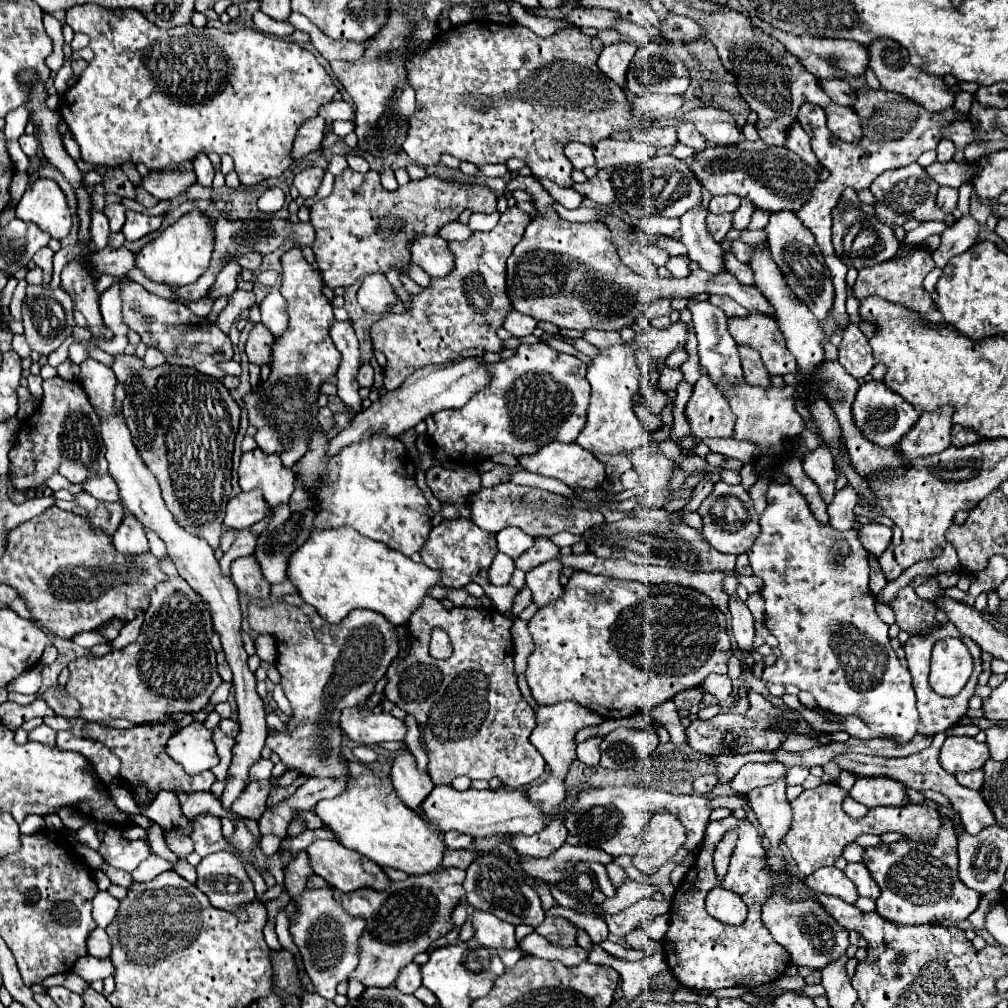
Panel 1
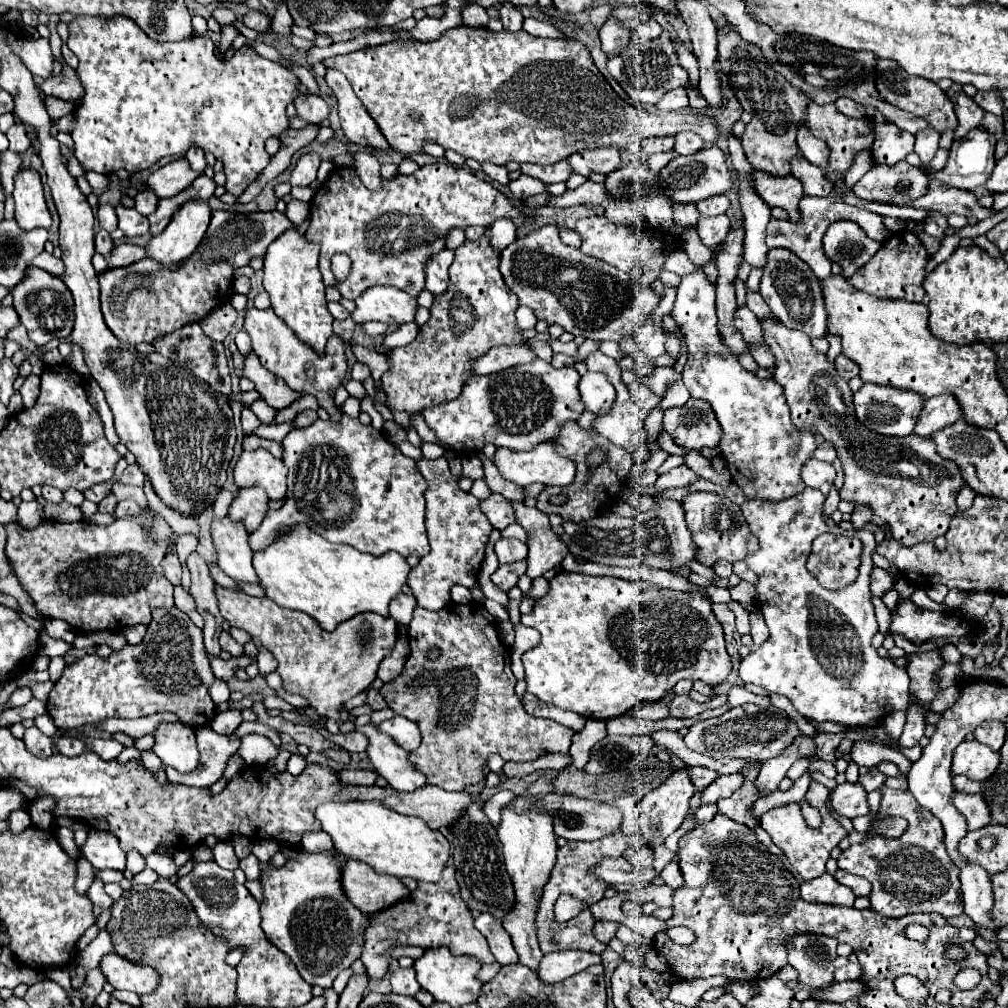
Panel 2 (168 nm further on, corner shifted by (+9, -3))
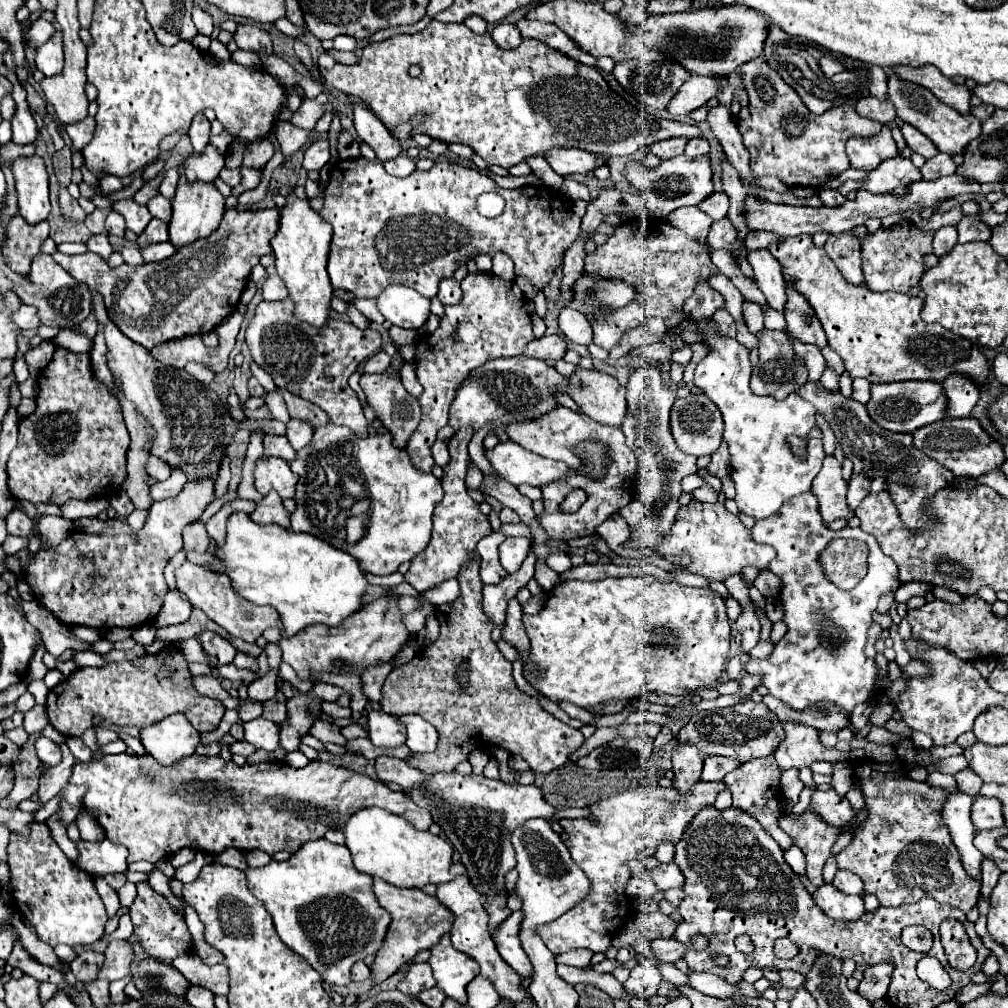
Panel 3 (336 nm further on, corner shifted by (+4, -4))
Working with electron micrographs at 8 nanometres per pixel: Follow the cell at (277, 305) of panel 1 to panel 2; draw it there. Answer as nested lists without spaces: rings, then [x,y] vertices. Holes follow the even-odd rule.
[[[255,307],[249,309],[245,313],[243,329],[249,333],[253,341],[253,353],[259,357],[259,361],[263,361],[263,365],[267,365],[271,373],[277,373],[279,379],[283,379],[293,391],[313,395],[319,401],[319,405],[329,413],[329,419],[339,421],[341,411],[335,405],[335,389],[343,383],[343,377],[347,373],[347,359],[345,359],[347,343],[339,335],[333,333],[331,339],[327,341],[323,355],[319,355],[307,343],[299,341],[295,333],[291,333],[291,329],[275,315],[271,307],[263,311]]]

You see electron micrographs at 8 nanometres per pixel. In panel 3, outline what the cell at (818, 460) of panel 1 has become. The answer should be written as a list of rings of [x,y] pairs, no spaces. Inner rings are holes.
[[[834,456],[824,458],[822,470],[812,482],[812,492],[818,496],[824,522],[832,522],[836,518],[848,520],[854,516],[846,504],[846,482],[842,478],[842,464]]]

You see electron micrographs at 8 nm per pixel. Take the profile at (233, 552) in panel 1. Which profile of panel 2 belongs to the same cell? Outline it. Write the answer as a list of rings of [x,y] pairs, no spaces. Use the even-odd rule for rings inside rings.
[[[343,415],[341,423],[317,419],[307,429],[293,429],[283,439],[285,455],[283,463],[289,469],[287,475],[287,497],[281,509],[269,511],[265,521],[257,531],[249,535],[249,545],[253,551],[265,549],[277,537],[279,527],[307,525],[311,531],[319,533],[331,543],[353,545],[355,549],[371,555],[383,555],[395,551],[403,557],[417,555],[423,557],[429,551],[427,529],[425,529],[425,491],[427,483],[417,469],[415,459],[405,457],[387,437],[375,427],[365,427],[359,419]]]

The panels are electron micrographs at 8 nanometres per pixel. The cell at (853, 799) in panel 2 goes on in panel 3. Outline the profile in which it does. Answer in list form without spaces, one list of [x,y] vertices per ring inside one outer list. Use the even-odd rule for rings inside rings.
[[[814,790],[812,794],[812,804],[810,804],[824,820],[832,822],[832,826],[848,826],[850,820],[854,818],[854,810],[848,802],[846,796],[840,796],[836,790],[820,792]]]

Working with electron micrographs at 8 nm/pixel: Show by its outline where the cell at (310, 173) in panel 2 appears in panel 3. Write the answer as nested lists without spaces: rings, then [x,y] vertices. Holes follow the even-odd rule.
[[[316,140],[308,146],[308,150],[304,152],[304,170],[316,170],[320,172],[320,168],[330,160],[330,152],[328,152],[328,140]]]

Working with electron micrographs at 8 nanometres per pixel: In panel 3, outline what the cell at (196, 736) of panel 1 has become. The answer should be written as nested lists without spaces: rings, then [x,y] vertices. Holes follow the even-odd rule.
[[[172,714],[140,730],[140,740],[150,756],[162,764],[172,764],[196,752],[200,734],[192,728],[184,714]]]

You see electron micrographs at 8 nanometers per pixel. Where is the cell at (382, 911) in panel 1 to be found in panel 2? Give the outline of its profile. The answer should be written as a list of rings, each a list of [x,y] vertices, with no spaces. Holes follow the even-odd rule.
[[[445,867],[443,877],[437,883],[419,883],[409,901],[399,901],[397,905],[369,917],[363,961],[371,979],[381,979],[385,975],[391,961],[387,951],[395,945],[417,945],[423,949],[447,945],[453,955],[471,955],[483,965],[495,963],[485,937],[473,927],[473,915],[459,895],[455,872],[453,867]]]

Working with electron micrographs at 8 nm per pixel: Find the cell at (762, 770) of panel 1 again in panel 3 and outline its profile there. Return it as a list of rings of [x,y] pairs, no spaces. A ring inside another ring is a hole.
[[[700,782],[700,786],[696,786],[696,790],[692,790],[692,794],[680,798],[680,794],[676,794],[676,790],[672,790],[672,788],[660,788],[656,784],[648,784],[648,786],[638,786],[638,788],[626,790],[622,794],[610,796],[604,802],[594,804],[590,808],[588,818],[578,818],[578,820],[562,818],[560,824],[566,830],[566,836],[562,836],[562,840],[568,846],[568,850],[572,854],[572,860],[576,860],[576,866],[588,876],[590,894],[582,902],[578,902],[576,908],[570,908],[568,912],[564,912],[560,918],[556,918],[546,928],[540,928],[540,938],[544,940],[548,950],[552,954],[570,952],[570,950],[576,950],[576,948],[588,948],[592,952],[606,952],[608,946],[612,944],[612,938],[614,938],[616,930],[618,930],[618,916],[628,916],[628,912],[630,912],[630,900],[624,894],[624,884],[630,878],[630,870],[624,864],[632,858],[652,856],[656,852],[656,846],[662,840],[670,840],[670,842],[676,844],[682,838],[684,828],[690,824],[690,820],[702,808],[712,806],[716,796],[722,790],[728,790],[728,786],[724,782]]]

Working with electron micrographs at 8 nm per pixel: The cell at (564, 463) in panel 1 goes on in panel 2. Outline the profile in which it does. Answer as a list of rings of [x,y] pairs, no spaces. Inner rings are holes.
[[[539,443],[529,451],[497,449],[493,457],[499,473],[517,485],[569,485],[575,477],[575,463],[553,451],[551,443]]]

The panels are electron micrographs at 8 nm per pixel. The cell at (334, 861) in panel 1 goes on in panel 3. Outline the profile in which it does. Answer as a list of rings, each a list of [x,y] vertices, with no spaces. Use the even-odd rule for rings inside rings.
[[[374,878],[372,890],[374,890],[380,906],[392,916],[386,938],[384,938],[380,950],[376,952],[374,964],[370,966],[370,980],[374,984],[380,984],[388,976],[392,976],[396,970],[400,970],[402,964],[408,962],[410,958],[414,958],[418,952],[430,950],[440,940],[440,936],[450,930],[452,914],[446,906],[442,906],[438,902],[436,896],[428,896],[418,888],[398,888],[380,878]]]

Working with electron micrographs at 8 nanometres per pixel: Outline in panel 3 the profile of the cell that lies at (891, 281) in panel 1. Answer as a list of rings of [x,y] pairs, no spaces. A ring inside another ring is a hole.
[[[904,224],[896,228],[880,228],[862,242],[862,272],[864,286],[872,292],[902,292],[908,296],[920,294],[920,278],[926,270],[924,256],[932,252],[932,232],[922,232],[916,224]]]

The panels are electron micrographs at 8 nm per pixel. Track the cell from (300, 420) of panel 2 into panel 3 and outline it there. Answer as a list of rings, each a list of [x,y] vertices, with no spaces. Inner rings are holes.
[[[290,420],[286,424],[286,438],[294,446],[294,450],[304,448],[310,442],[312,432],[314,432],[314,426],[306,420]]]

